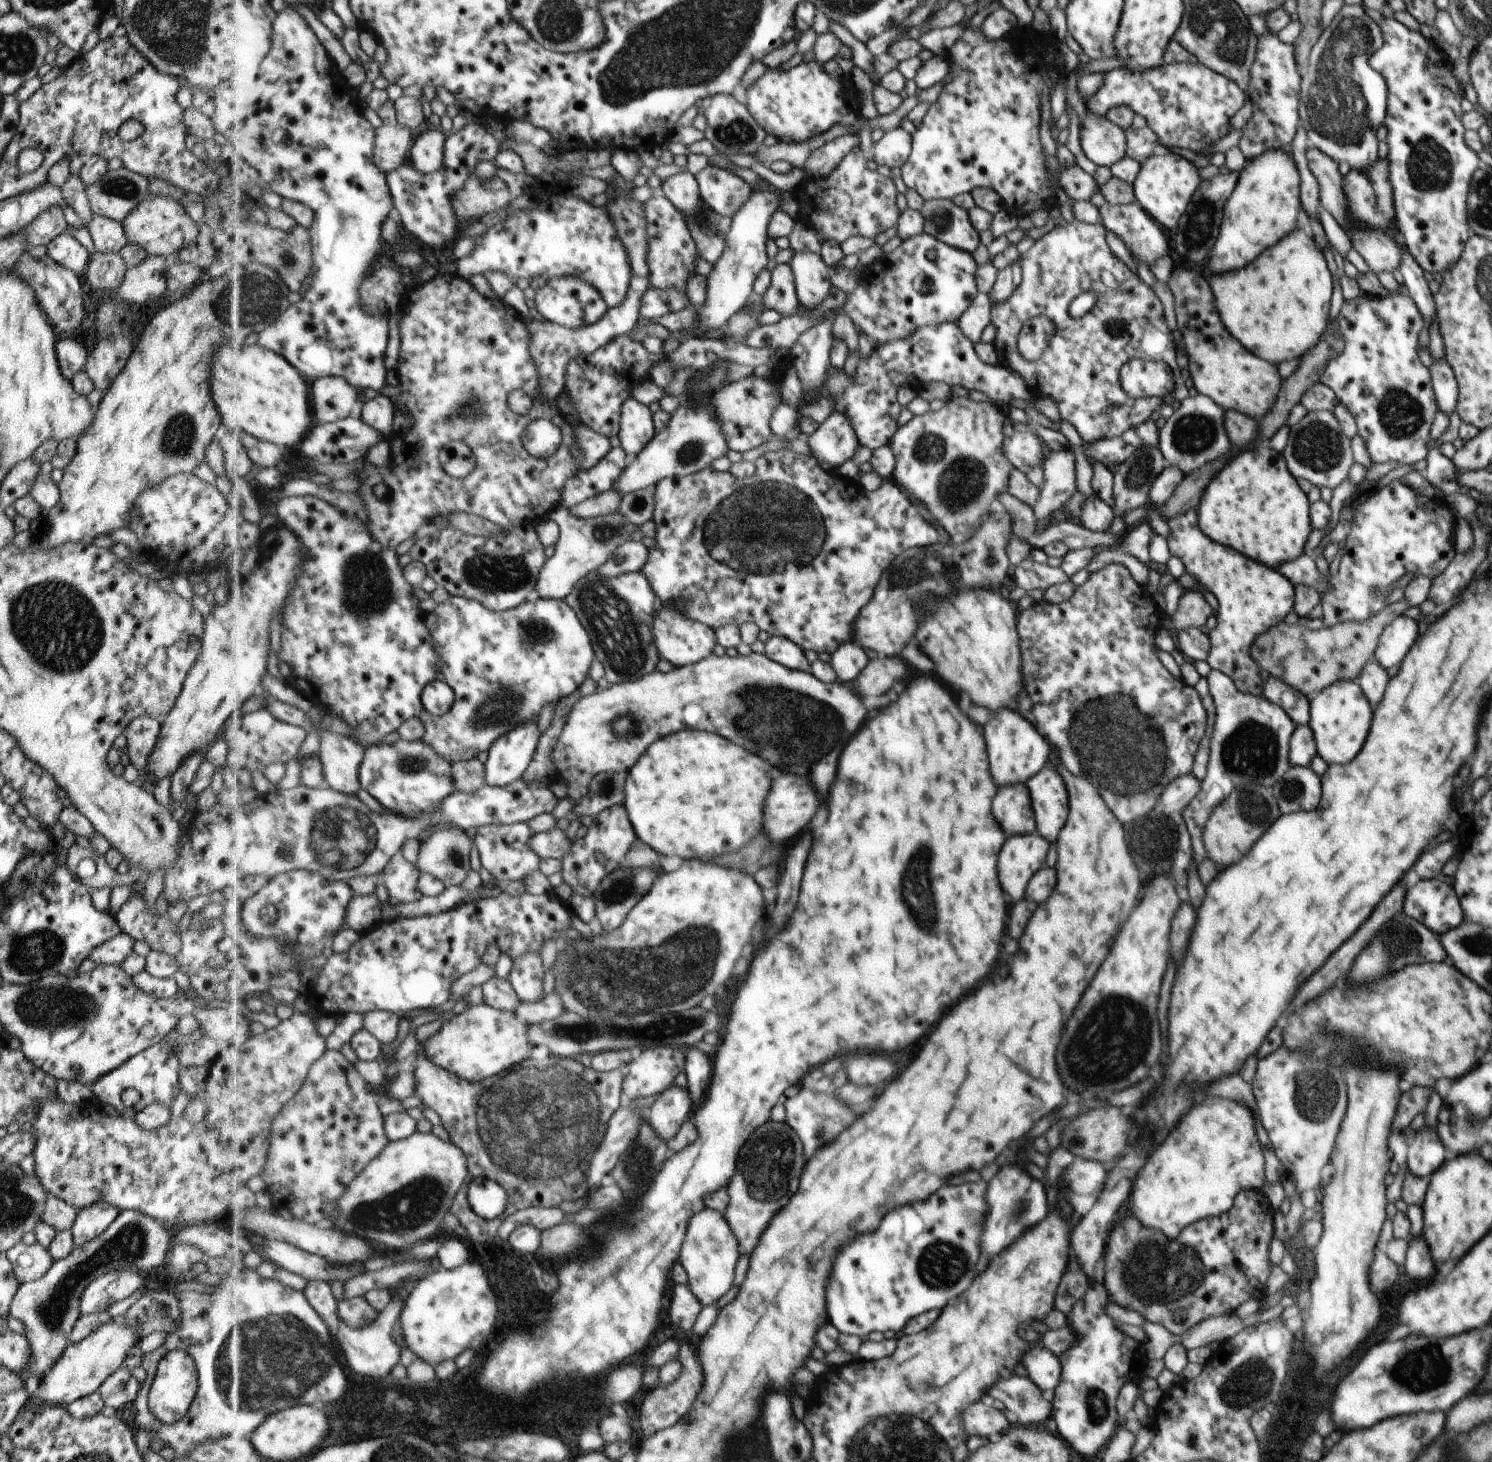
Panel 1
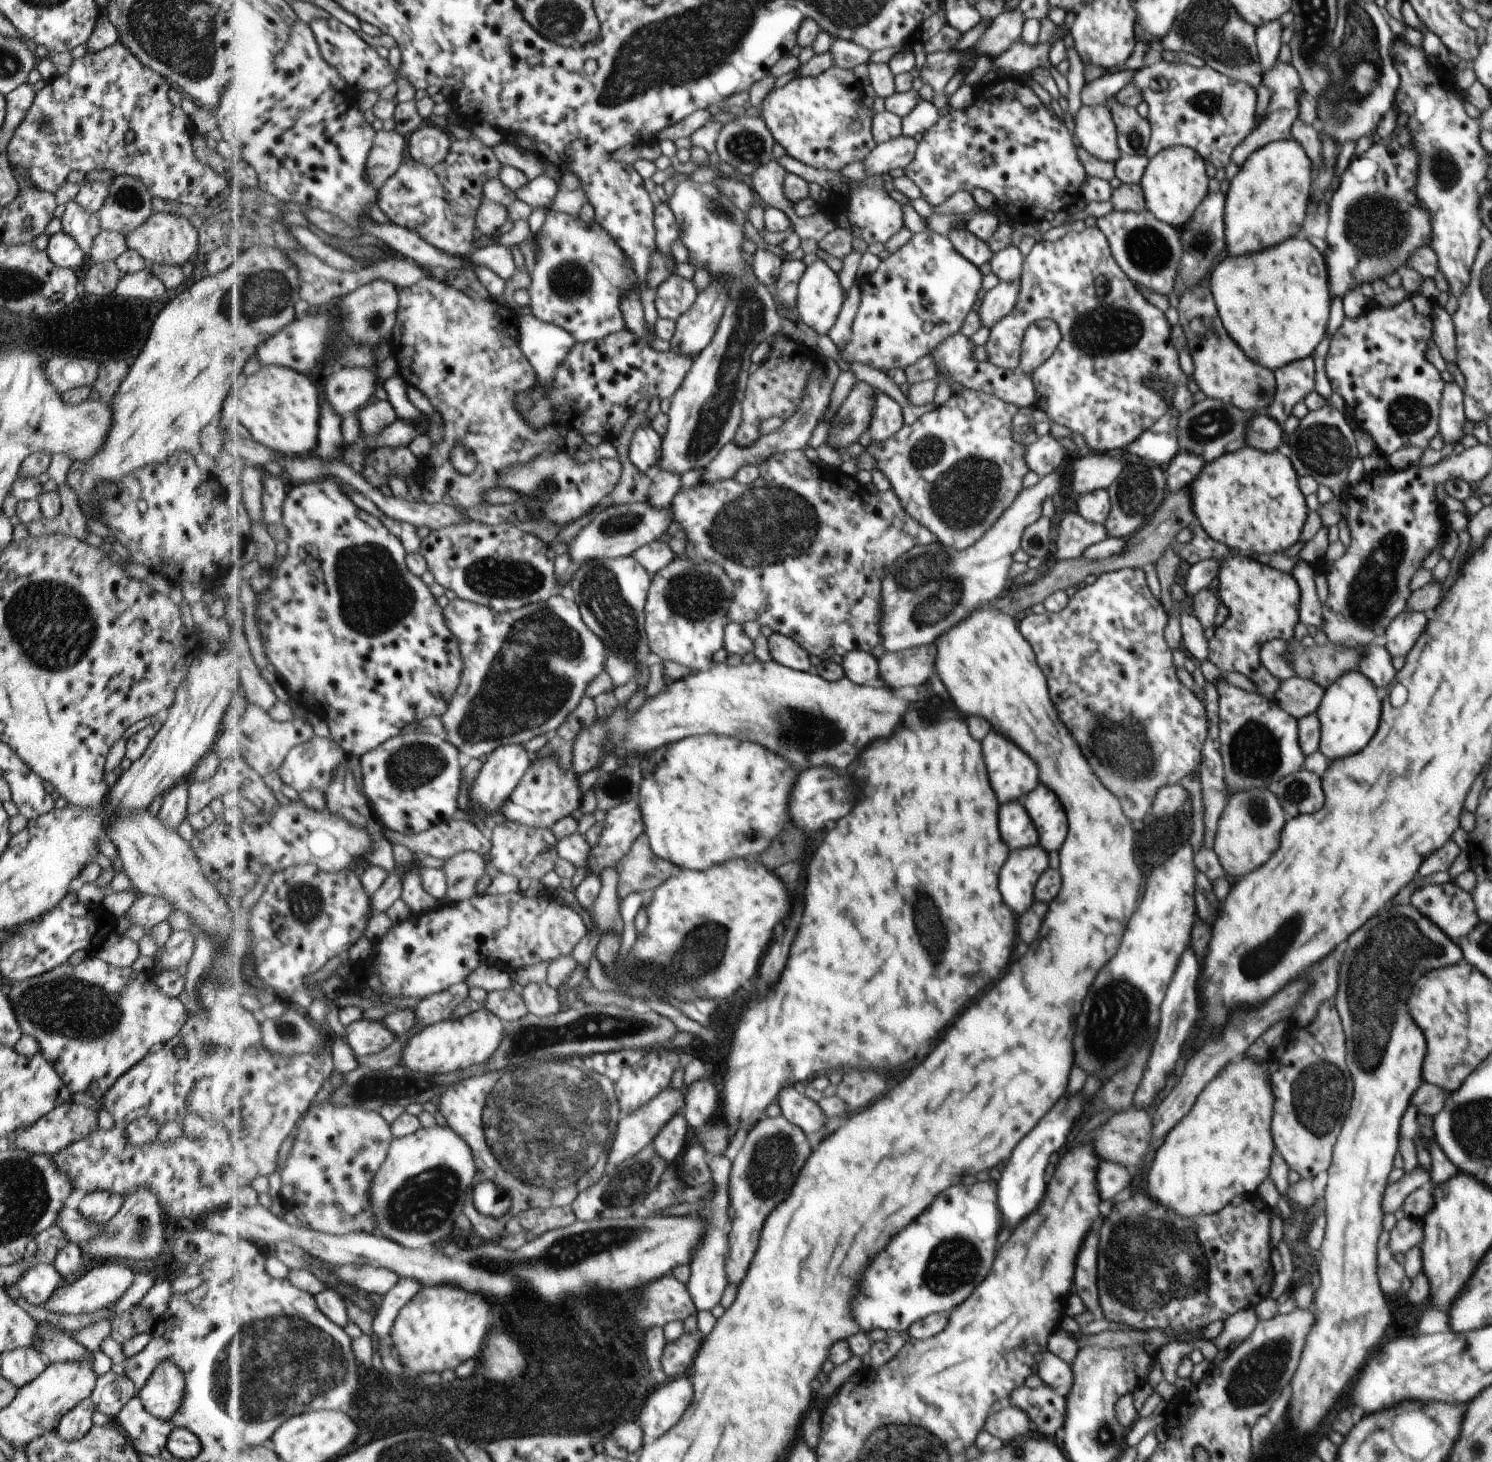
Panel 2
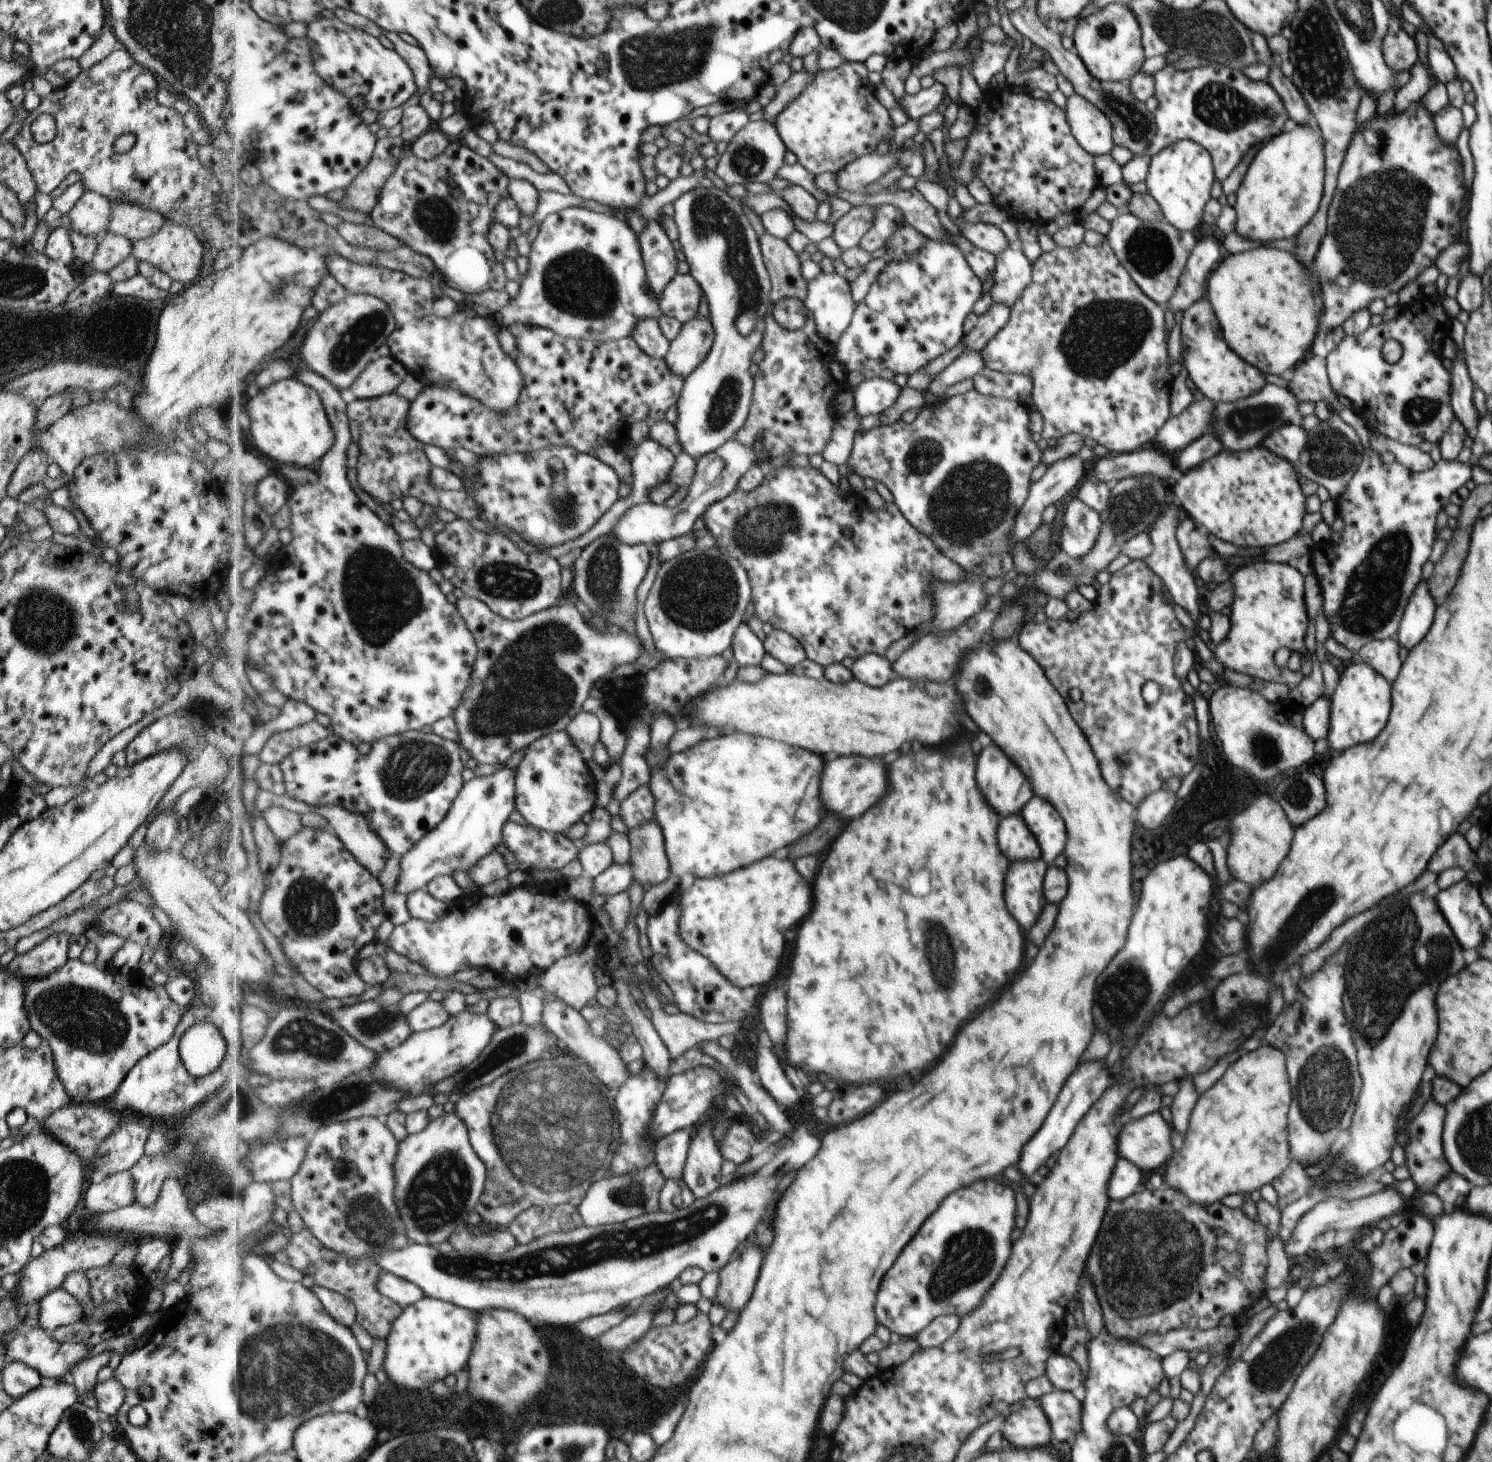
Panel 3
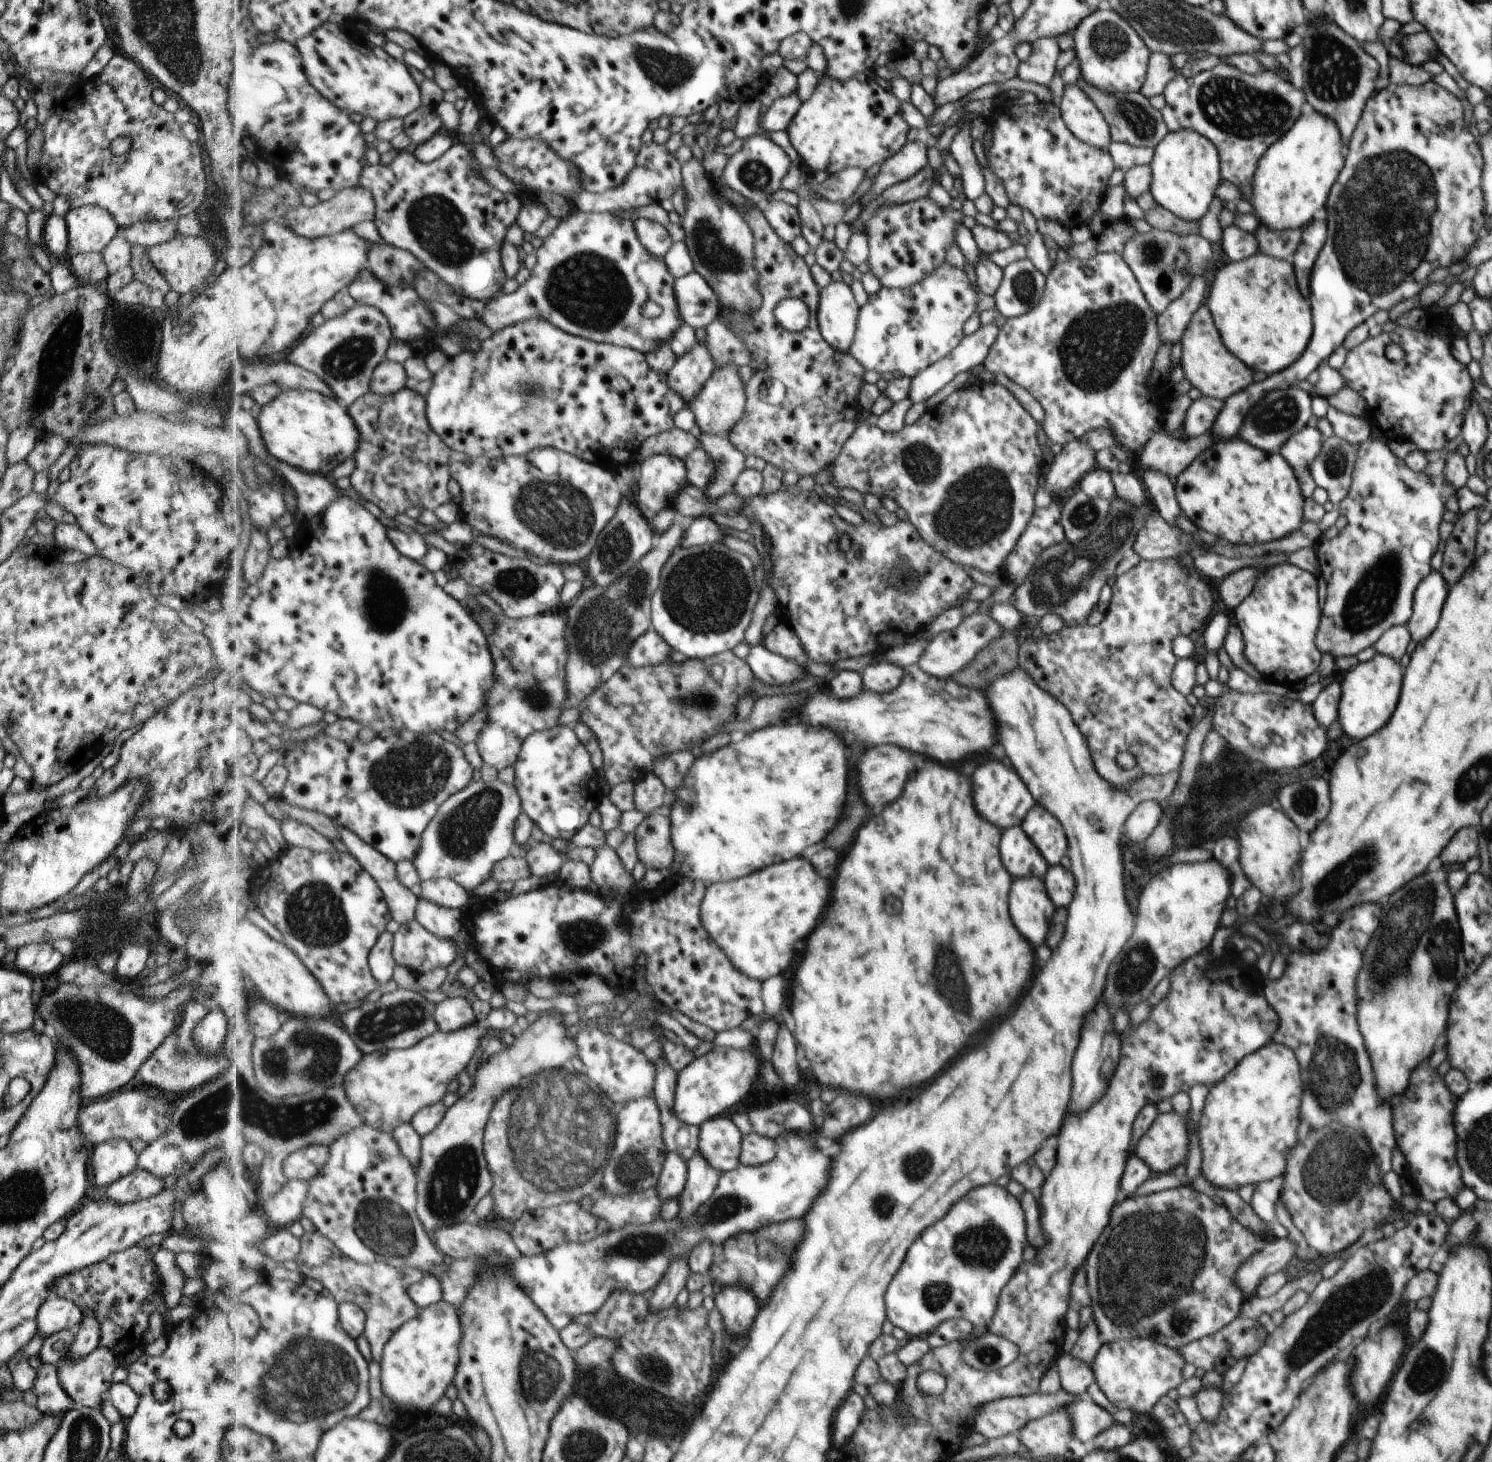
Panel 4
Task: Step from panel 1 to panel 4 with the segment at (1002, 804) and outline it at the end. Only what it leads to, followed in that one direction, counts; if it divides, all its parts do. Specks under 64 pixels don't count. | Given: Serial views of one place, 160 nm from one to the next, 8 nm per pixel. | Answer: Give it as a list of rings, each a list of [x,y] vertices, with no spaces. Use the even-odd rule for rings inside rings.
[[[1020,826],[1002,831],[1003,866],[1011,870],[1011,878],[1035,877],[1042,879],[1049,868],[1029,837]]]

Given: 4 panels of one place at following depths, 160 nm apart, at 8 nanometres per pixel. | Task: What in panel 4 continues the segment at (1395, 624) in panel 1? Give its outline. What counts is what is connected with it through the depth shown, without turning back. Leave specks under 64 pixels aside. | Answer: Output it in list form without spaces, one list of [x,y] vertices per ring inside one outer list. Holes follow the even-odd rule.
[[[1439,569],[1434,570],[1417,586],[1413,596],[1412,616],[1405,624],[1410,640],[1423,640],[1431,634],[1439,620],[1447,592],[1448,584]]]

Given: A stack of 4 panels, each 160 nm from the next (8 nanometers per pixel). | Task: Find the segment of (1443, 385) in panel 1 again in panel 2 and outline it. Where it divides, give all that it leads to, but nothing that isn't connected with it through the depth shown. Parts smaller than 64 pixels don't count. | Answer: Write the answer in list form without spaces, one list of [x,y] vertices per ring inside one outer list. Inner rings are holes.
[[[1445,382],[1439,417],[1439,436],[1447,444],[1460,442],[1465,424],[1462,390],[1454,382]]]

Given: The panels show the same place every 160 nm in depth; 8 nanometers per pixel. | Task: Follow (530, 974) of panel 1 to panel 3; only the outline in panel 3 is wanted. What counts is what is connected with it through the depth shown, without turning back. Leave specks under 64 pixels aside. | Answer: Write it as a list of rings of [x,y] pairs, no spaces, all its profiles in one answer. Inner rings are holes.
[[[539,993],[543,1000],[542,1021],[561,1041],[569,1052],[591,1066],[592,1072],[596,1074],[604,1085],[611,1090],[621,1090],[621,1087],[630,1080],[631,1071],[627,1068],[626,1060],[622,1057],[619,1046],[612,1044],[608,1038],[600,1037],[590,1025],[590,1022],[572,1006],[555,999],[552,995]]]

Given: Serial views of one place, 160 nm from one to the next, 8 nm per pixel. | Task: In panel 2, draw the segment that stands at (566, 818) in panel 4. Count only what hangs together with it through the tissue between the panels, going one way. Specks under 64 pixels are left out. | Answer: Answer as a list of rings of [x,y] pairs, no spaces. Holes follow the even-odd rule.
[[[557,753],[540,759],[534,757],[531,770],[523,777],[520,786],[514,790],[504,807],[505,818],[533,828],[552,829],[562,818],[570,817],[581,806],[583,795],[578,775],[574,769],[565,770],[560,766],[560,756]]]

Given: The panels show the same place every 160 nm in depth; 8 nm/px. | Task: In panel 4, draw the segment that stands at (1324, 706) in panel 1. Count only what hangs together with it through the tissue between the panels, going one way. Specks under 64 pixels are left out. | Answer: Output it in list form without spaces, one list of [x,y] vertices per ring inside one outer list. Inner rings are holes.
[[[1375,653],[1365,662],[1360,662],[1343,676],[1340,682],[1337,722],[1342,734],[1354,741],[1361,741],[1373,732],[1377,732],[1395,710],[1401,692],[1401,667],[1392,658]]]

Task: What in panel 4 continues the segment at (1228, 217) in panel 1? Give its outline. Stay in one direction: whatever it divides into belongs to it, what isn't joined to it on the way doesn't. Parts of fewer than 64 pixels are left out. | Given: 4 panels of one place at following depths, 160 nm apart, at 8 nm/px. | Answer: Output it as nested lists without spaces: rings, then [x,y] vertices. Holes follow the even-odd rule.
[[[1312,108],[1303,114],[1303,118],[1299,118],[1299,122],[1294,123],[1295,126],[1291,126],[1279,140],[1269,146],[1252,179],[1252,192],[1248,202],[1254,209],[1257,221],[1259,219],[1260,229],[1285,231],[1306,226],[1313,220],[1313,212],[1329,200],[1330,190],[1345,162],[1344,142],[1336,122],[1331,117]]]

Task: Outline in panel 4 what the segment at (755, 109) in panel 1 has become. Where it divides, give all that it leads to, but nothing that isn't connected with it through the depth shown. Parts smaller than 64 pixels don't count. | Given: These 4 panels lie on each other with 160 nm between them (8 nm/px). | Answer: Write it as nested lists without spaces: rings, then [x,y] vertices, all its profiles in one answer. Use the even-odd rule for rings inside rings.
[[[861,73],[847,82],[835,80],[824,74],[819,77],[813,94],[803,102],[791,121],[787,134],[792,146],[811,173],[823,170],[834,175],[849,167],[871,170],[875,164],[882,164],[888,158],[894,157],[906,144],[908,128],[908,124],[901,116],[901,104],[897,102],[893,92],[875,82],[873,73]]]

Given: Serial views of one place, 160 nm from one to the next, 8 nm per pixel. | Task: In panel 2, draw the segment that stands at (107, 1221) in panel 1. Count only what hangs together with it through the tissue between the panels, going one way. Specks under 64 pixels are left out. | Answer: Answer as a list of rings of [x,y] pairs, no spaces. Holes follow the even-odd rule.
[[[96,1190],[84,1195],[77,1205],[77,1210],[85,1220],[105,1224],[118,1210],[122,1196],[111,1191]]]

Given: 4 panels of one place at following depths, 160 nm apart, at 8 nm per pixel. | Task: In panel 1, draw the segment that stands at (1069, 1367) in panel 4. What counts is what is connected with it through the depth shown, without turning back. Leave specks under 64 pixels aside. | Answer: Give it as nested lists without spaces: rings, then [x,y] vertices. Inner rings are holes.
[[[1033,1348],[1031,1354],[1023,1356],[1021,1363],[1025,1368],[1026,1377],[1040,1391],[1055,1390],[1060,1381],[1060,1362],[1050,1350]]]

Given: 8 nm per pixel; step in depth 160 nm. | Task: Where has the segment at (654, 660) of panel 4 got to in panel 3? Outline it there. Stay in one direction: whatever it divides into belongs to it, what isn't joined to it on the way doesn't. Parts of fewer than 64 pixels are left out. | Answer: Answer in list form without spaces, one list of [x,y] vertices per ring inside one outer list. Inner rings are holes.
[[[464,596],[456,604],[468,628],[474,632],[480,652],[474,664],[471,687],[453,717],[458,722],[462,746],[481,764],[505,764],[532,742],[554,732],[566,731],[571,721],[583,712],[583,704],[590,697],[595,682],[623,664],[637,662],[645,652],[636,633],[602,633],[593,625],[589,626],[579,604],[568,601],[516,621],[491,610],[478,598]]]

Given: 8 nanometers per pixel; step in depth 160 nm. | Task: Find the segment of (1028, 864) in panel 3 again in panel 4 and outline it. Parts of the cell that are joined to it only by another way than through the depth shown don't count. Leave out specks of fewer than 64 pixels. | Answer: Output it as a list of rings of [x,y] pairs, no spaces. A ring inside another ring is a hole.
[[[1015,879],[1015,890],[1011,890],[1011,922],[1019,926],[1027,942],[1033,946],[1043,944],[1055,909],[1042,879]]]

